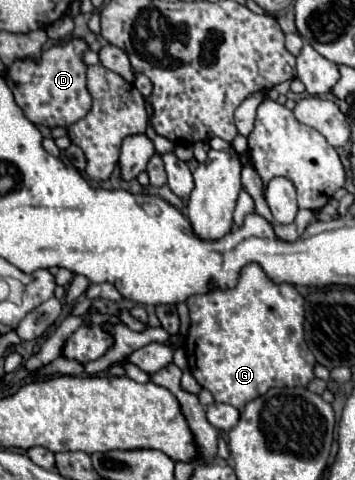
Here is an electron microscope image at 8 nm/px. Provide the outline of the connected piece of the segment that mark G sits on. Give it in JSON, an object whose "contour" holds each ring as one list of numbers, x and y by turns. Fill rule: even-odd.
{"contour":[[249,263,239,273,239,283,233,289,211,285,207,293,191,295,187,301,191,327,185,339,185,355,197,383,211,391,217,403,243,409,245,403,265,395,271,387,305,387,315,375,315,357,303,339,303,305,305,299,289,283,273,283,257,263]]}

